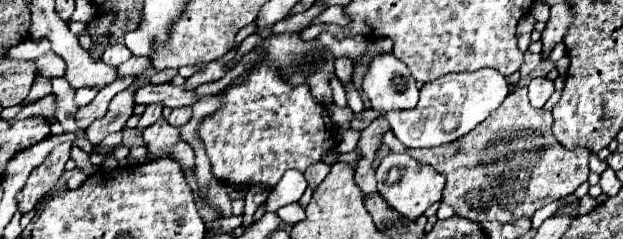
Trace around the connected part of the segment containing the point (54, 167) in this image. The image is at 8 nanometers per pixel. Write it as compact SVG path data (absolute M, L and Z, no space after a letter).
M64 142L64 144L58 144L38 168L32 170L24 188L16 196L20 214L30 212L34 208L34 204L38 202L38 198L58 184L58 180L64 172L64 164L68 160L70 160L70 142Z

